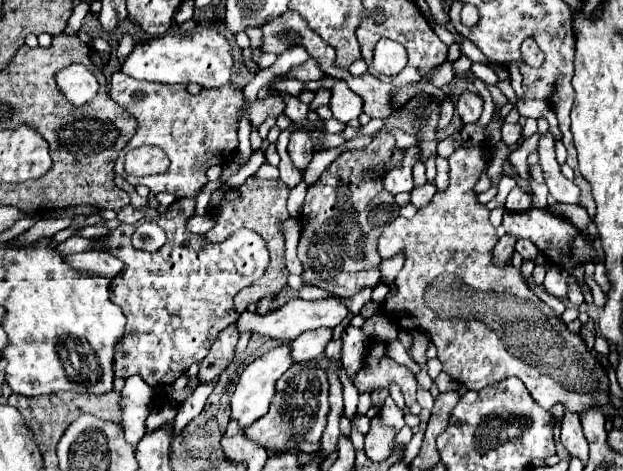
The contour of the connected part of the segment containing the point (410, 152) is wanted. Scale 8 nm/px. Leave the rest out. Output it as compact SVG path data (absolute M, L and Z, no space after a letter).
M418 146L408 148L404 154L404 164L398 170L390 170L384 178L384 190L388 190L392 196L400 194L400 192L410 192L414 188L412 184L412 166L418 162L416 158L416 150L420 150Z

